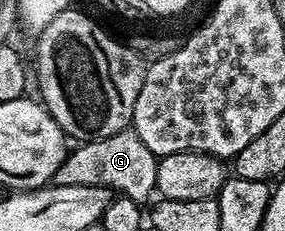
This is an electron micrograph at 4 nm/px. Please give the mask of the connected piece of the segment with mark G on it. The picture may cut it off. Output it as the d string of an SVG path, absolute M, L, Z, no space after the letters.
M125 130L118 134L110 134L110 138L90 140L73 147L64 157L54 180L62 186L93 184L110 188L140 202L143 201L144 192L153 191L157 163L158 157L150 150L146 150L146 142L142 142L142 138L138 138L136 132Z

